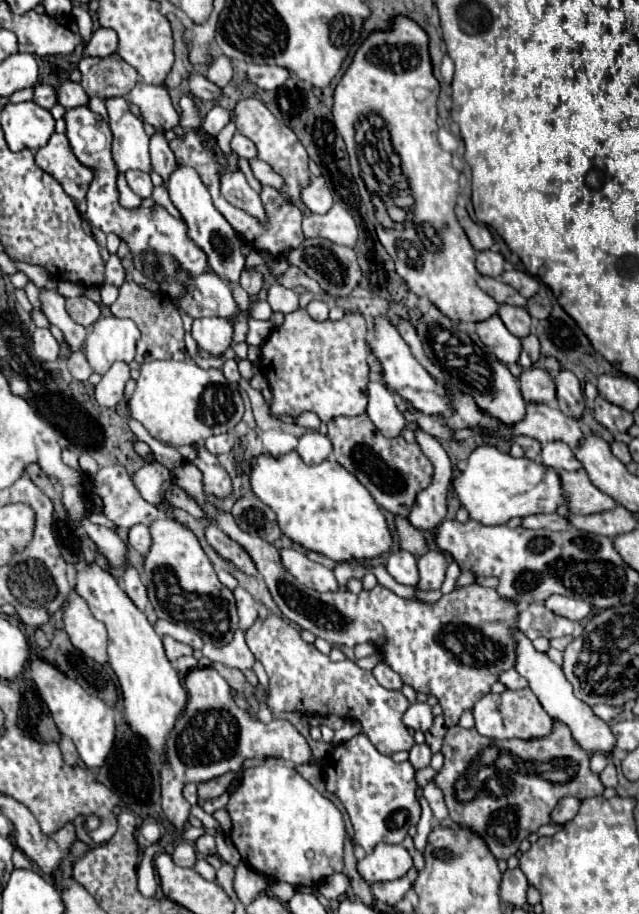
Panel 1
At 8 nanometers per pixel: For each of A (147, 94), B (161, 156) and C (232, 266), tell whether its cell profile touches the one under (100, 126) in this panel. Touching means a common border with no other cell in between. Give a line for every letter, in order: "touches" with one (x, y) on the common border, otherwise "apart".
A: apart
B: apart
C: touches (196, 244)

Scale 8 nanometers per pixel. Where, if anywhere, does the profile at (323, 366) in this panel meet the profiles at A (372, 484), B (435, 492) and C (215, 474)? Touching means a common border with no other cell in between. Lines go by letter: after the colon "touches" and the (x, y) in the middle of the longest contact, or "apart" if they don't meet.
A: touches (345, 415)
B: apart
C: apart

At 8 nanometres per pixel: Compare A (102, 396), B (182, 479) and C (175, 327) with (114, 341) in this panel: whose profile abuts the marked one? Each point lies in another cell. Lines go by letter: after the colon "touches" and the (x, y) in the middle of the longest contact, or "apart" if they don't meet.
A: touches (113, 363)
B: apart
C: touches (138, 329)

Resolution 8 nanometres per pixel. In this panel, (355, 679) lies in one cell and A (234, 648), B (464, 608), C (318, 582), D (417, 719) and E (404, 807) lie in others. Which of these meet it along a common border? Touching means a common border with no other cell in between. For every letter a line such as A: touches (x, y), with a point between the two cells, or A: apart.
A: touches (248, 646)
B: touches (290, 622)
C: apart
D: touches (403, 715)
E: touches (374, 745)

